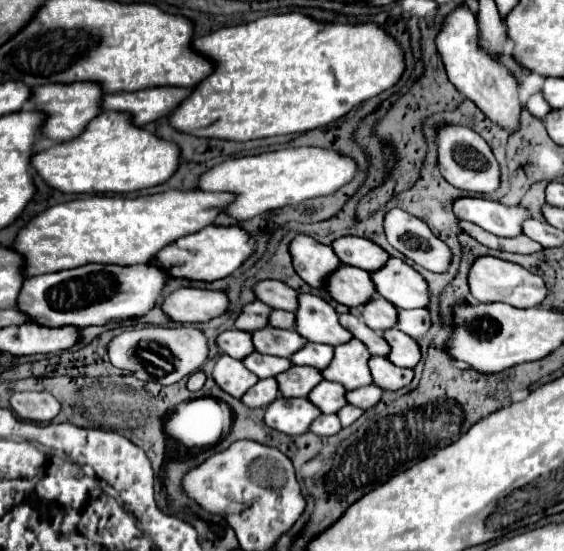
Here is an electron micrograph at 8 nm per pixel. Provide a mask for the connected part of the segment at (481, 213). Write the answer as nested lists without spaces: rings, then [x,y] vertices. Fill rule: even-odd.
[[[462,197],[454,201],[454,215],[460,221],[470,221],[498,237],[522,235],[522,223],[530,219],[530,211],[520,205],[504,205],[484,197]]]

